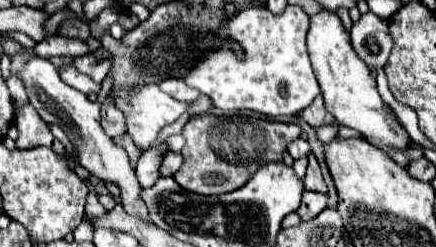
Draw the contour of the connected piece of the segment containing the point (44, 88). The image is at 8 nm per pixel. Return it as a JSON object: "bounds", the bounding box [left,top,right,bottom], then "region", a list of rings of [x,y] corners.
{"bounds":[20,57,152,223],"region":[[[34,57],[32,61],[26,63],[26,67],[22,69],[20,73],[22,81],[24,81],[24,89],[28,93],[28,99],[30,103],[34,105],[34,109],[38,111],[38,115],[46,121],[46,123],[56,123],[60,125],[60,129],[68,135],[70,143],[74,145],[76,149],[76,159],[78,163],[90,171],[90,175],[98,177],[100,181],[104,183],[116,183],[118,189],[120,189],[120,201],[126,209],[126,213],[130,215],[136,215],[136,217],[142,217],[142,221],[146,223],[152,223],[150,217],[148,217],[148,209],[146,209],[146,203],[142,201],[142,191],[144,187],[138,185],[138,179],[136,179],[136,173],[130,165],[130,159],[128,159],[128,153],[124,151],[124,147],[116,145],[112,137],[108,137],[100,125],[100,103],[92,103],[84,93],[80,93],[78,89],[66,85],[56,67],[48,61],[48,59],[40,59],[40,57]]]}

